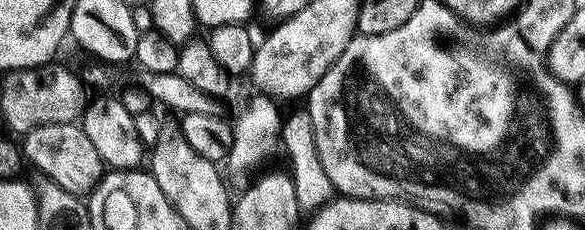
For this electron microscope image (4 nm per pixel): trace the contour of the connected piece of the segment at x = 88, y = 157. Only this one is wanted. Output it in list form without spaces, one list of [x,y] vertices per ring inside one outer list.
[[[77,122],[72,123],[53,123],[52,125],[40,125],[27,131],[20,143],[22,154],[27,164],[34,163],[34,167],[45,178],[49,179],[60,189],[64,189],[70,195],[79,197],[89,196],[90,192],[97,187],[104,174],[104,164],[100,153],[96,153],[96,145],[88,141],[84,129]]]

